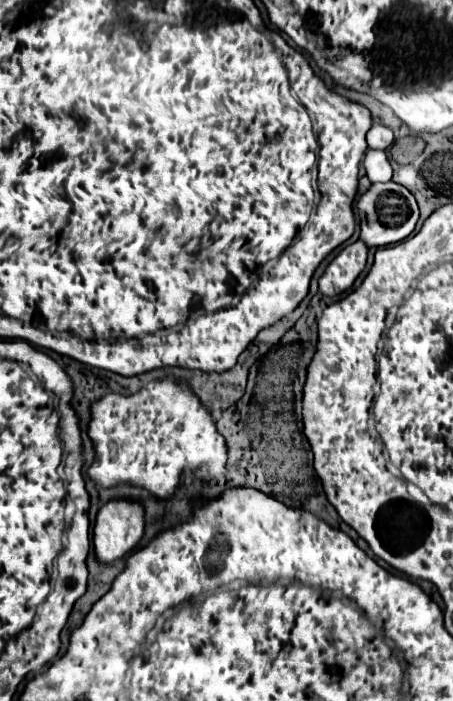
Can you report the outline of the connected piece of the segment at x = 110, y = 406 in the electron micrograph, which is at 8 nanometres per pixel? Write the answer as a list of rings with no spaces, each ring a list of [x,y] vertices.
[[[172,379],[150,381],[136,395],[108,395],[92,405],[92,419],[88,427],[88,435],[96,445],[98,461],[90,467],[90,477],[96,479],[100,487],[112,487],[116,483],[132,483],[152,491],[156,497],[170,497],[178,487],[178,475],[184,469],[206,467],[212,479],[224,477],[224,465],[228,457],[228,449],[224,437],[216,431],[216,423],[212,415],[204,409],[200,399],[184,385]]]

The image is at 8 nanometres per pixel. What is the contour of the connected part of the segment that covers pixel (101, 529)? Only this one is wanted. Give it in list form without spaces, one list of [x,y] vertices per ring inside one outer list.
[[[114,499],[106,503],[94,525],[94,551],[100,561],[114,561],[126,555],[144,535],[144,505],[138,501]]]

